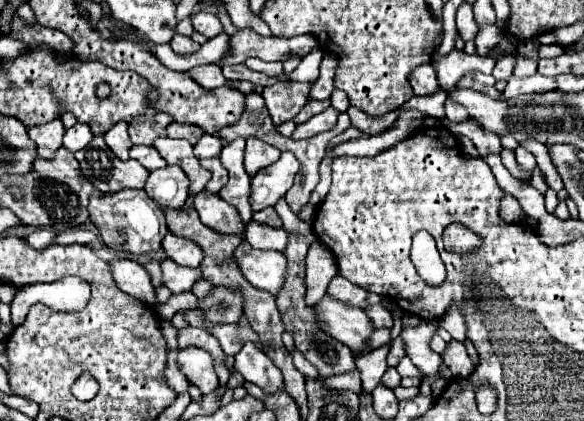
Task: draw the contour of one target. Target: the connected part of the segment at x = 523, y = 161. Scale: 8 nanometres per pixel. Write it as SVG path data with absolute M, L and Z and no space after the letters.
M519 146L519 148L515 150L515 156L517 156L517 164L519 164L527 174L531 174L531 172L537 168L533 154L529 154L523 146Z

